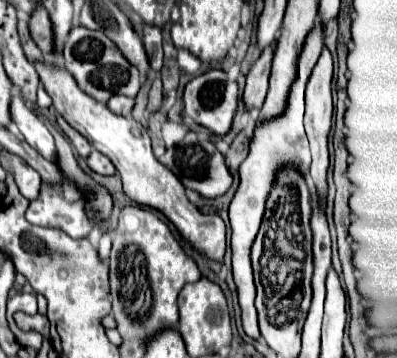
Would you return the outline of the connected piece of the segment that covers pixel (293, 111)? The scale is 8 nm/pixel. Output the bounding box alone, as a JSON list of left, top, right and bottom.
[229,24,323,338]

